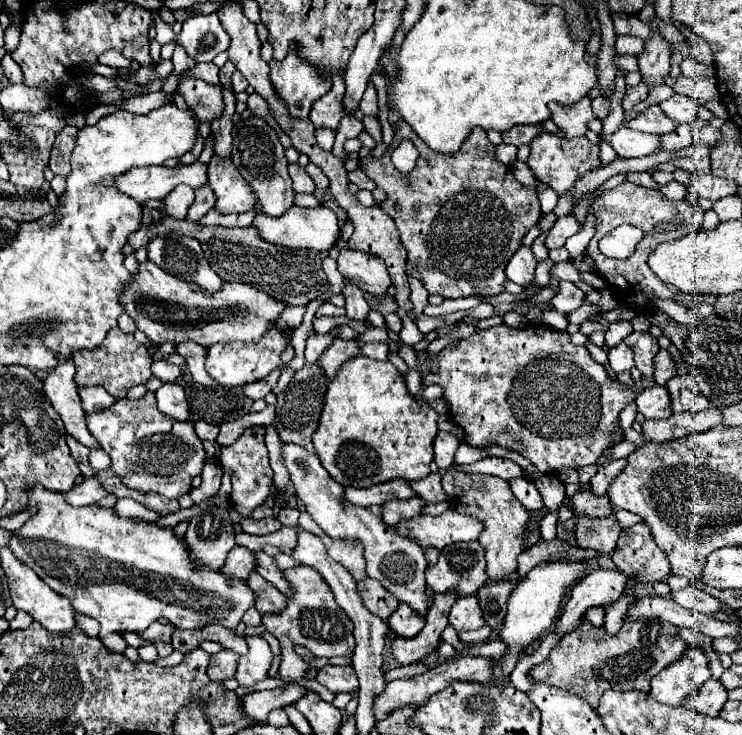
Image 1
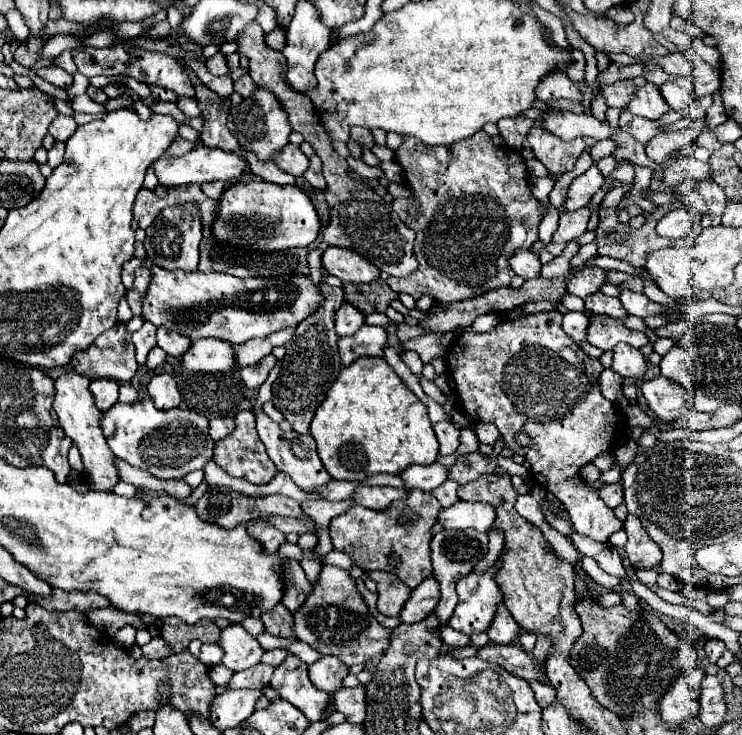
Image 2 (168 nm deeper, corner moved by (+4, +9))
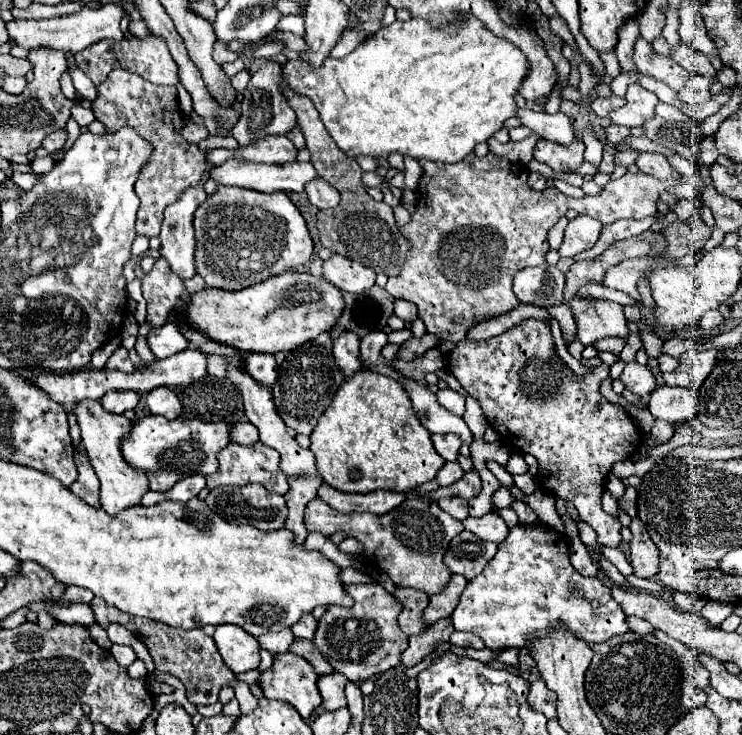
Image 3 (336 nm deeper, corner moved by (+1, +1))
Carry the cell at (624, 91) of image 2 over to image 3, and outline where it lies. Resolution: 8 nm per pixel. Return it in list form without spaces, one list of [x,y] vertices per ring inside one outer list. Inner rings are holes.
[[[610,96],[610,98],[596,98],[592,102],[592,110],[596,116],[606,118],[612,110],[616,110],[620,106],[620,98],[618,96]]]

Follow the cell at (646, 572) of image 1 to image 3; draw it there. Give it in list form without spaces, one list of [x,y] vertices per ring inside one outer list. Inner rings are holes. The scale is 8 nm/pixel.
[[[634,518],[630,524],[632,542],[630,542],[630,564],[638,578],[652,578],[658,574],[658,548],[650,540],[644,524]]]

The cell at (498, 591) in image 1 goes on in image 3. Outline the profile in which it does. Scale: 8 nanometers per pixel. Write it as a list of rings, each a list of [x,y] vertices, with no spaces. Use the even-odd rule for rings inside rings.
[[[520,648],[520,662],[518,662],[518,672],[520,672],[520,674],[526,674],[526,672],[530,672],[534,666],[536,666],[536,664],[534,664],[534,658],[530,656],[528,648]]]

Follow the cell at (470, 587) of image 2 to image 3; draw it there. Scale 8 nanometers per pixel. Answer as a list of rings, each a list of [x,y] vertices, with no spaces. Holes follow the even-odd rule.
[[[518,524],[510,530],[508,538],[498,544],[496,556],[488,562],[482,574],[478,574],[474,580],[468,582],[458,608],[452,614],[452,626],[454,630],[474,632],[478,634],[486,648],[490,650],[504,650],[504,648],[524,648],[530,644],[530,640],[548,636],[554,628],[560,626],[560,622],[576,634],[578,640],[584,640],[586,644],[598,644],[604,640],[610,640],[612,636],[620,636],[628,632],[626,614],[616,604],[616,600],[610,596],[610,588],[598,580],[598,578],[584,578],[574,570],[570,564],[570,538],[548,524],[534,524],[534,528],[526,528],[524,524]]]

